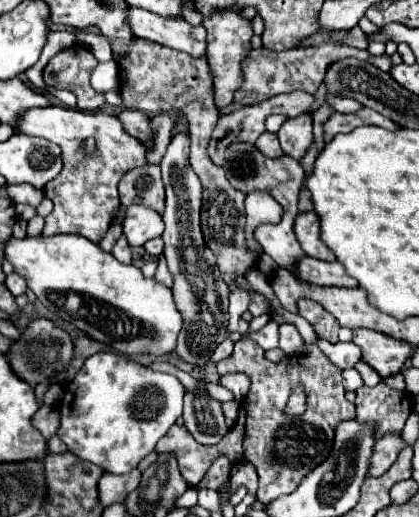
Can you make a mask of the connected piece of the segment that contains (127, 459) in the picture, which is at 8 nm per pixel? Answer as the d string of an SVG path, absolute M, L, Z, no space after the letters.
M100 351L86 359L74 381L64 389L58 437L68 445L68 451L76 453L80 459L92 461L108 473L130 473L150 451L154 451L158 439L180 419L184 395L185 388L174 375L152 371L150 367L116 353Z

